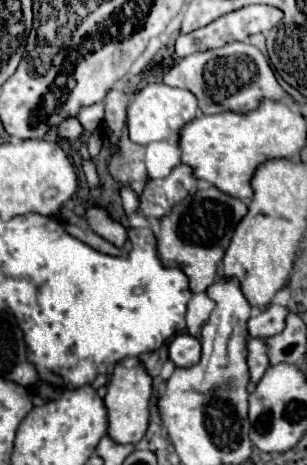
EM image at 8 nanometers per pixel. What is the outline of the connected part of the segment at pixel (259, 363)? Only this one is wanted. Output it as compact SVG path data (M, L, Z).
M250 338L248 340L248 366L250 366L250 380L252 382L258 382L266 368L270 366L270 360L268 360L268 346L264 342L264 338Z

